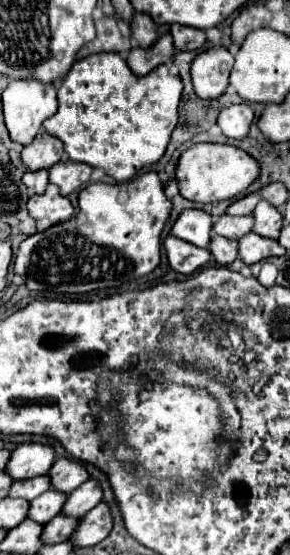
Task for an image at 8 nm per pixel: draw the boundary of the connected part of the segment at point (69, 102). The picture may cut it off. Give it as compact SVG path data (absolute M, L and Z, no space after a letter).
M95 53L79 59L69 75L59 85L59 109L53 117L43 121L43 129L59 137L65 145L65 153L71 161L87 163L91 167L101 167L117 183L131 181L139 169L159 161L167 149L173 129L179 123L179 101L183 93L183 83L179 75L171 75L167 65L159 65L153 73L137 77L119 53Z

